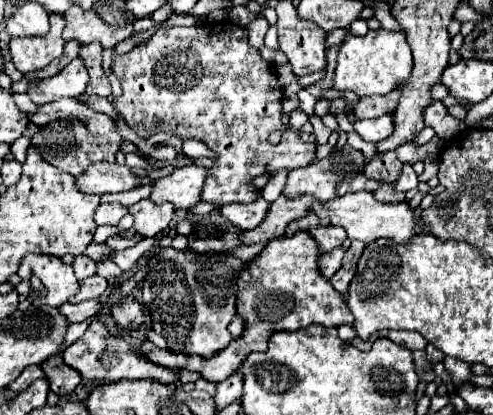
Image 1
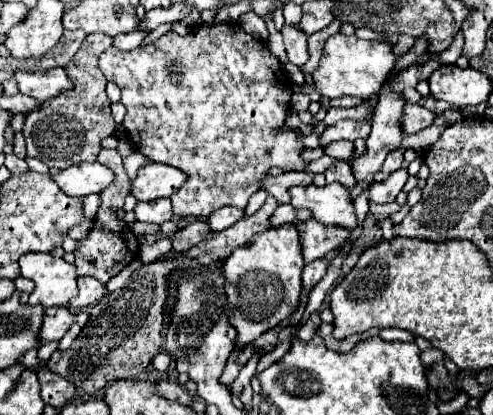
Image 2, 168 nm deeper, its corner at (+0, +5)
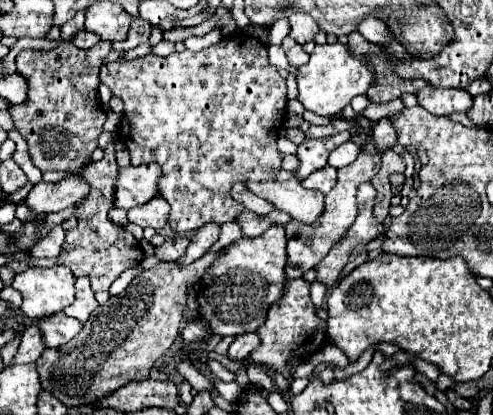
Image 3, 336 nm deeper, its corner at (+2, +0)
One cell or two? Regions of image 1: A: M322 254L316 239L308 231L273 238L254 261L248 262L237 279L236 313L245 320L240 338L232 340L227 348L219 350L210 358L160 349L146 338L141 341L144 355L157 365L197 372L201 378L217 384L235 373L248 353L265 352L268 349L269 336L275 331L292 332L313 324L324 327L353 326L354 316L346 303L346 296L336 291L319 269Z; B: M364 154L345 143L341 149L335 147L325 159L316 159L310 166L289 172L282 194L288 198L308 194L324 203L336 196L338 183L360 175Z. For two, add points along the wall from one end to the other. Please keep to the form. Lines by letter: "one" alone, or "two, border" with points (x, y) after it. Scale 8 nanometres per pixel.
A: one
B: one

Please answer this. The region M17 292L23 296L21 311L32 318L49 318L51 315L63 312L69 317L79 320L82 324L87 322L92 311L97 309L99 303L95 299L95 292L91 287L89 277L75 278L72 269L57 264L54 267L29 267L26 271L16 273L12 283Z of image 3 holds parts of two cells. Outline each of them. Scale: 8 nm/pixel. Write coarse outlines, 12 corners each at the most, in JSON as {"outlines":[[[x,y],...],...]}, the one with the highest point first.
{"outlines":[[[29,267],[12,283],[32,318],[63,312],[75,299],[72,269]],[[89,277],[76,278],[73,304],[63,313],[85,324],[99,303]]]}

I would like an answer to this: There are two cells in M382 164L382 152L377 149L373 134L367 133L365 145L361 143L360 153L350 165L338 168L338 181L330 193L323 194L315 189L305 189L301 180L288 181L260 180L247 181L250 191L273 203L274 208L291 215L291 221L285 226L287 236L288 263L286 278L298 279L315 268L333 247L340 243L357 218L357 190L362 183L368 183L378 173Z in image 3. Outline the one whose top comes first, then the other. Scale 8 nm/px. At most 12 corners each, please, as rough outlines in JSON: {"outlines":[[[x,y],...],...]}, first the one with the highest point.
{"outlines":[[[373,134],[325,194],[313,224],[285,226],[286,278],[315,268],[357,218],[357,190],[378,173]],[[301,180],[247,181],[247,188],[313,224],[325,194]]]}

